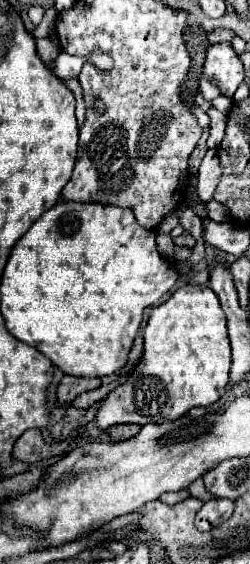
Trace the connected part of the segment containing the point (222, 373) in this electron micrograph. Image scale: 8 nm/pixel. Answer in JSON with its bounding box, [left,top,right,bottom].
[95,286,231,428]

